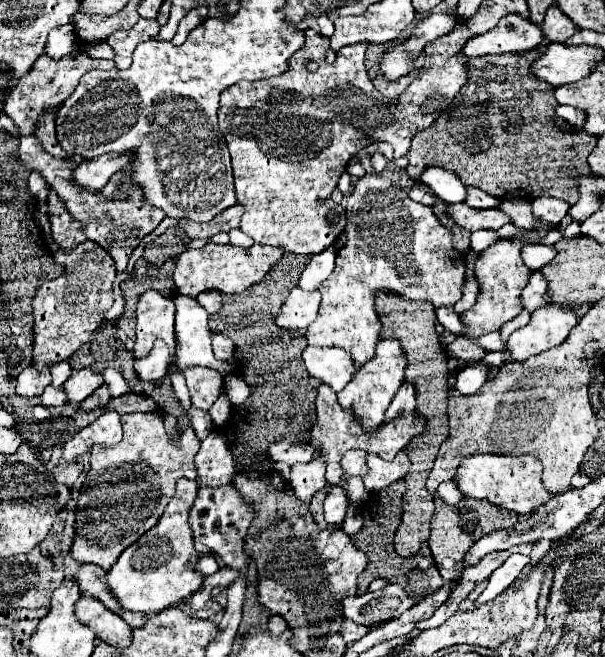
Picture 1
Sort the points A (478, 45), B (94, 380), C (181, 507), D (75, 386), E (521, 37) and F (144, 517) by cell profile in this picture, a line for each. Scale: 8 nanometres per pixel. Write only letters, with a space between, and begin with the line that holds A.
A E
B D
C
F

